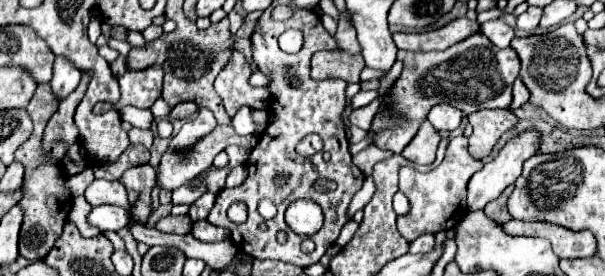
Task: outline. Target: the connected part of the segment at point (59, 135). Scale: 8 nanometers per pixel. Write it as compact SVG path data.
M84 72L76 92L72 92L72 96L66 96L60 102L58 112L50 118L50 122L48 122L46 130L44 130L42 148L44 148L46 154L52 156L54 162L62 160L64 148L78 142L78 128L74 124L74 110L80 104L80 100L84 98L84 92L86 92L90 80L92 80L92 72Z

